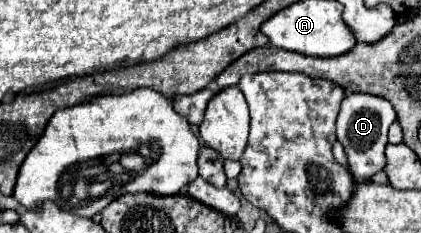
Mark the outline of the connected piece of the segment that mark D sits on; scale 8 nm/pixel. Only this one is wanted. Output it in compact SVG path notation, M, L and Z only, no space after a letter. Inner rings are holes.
M350 94L344 98L342 110L338 114L336 130L338 130L338 140L342 142L348 158L350 174L356 184L372 182L372 176L386 166L386 156L384 156L384 148L388 144L386 134L394 120L396 120L396 112L390 106L390 102L386 102L384 98L376 98L372 94Z

